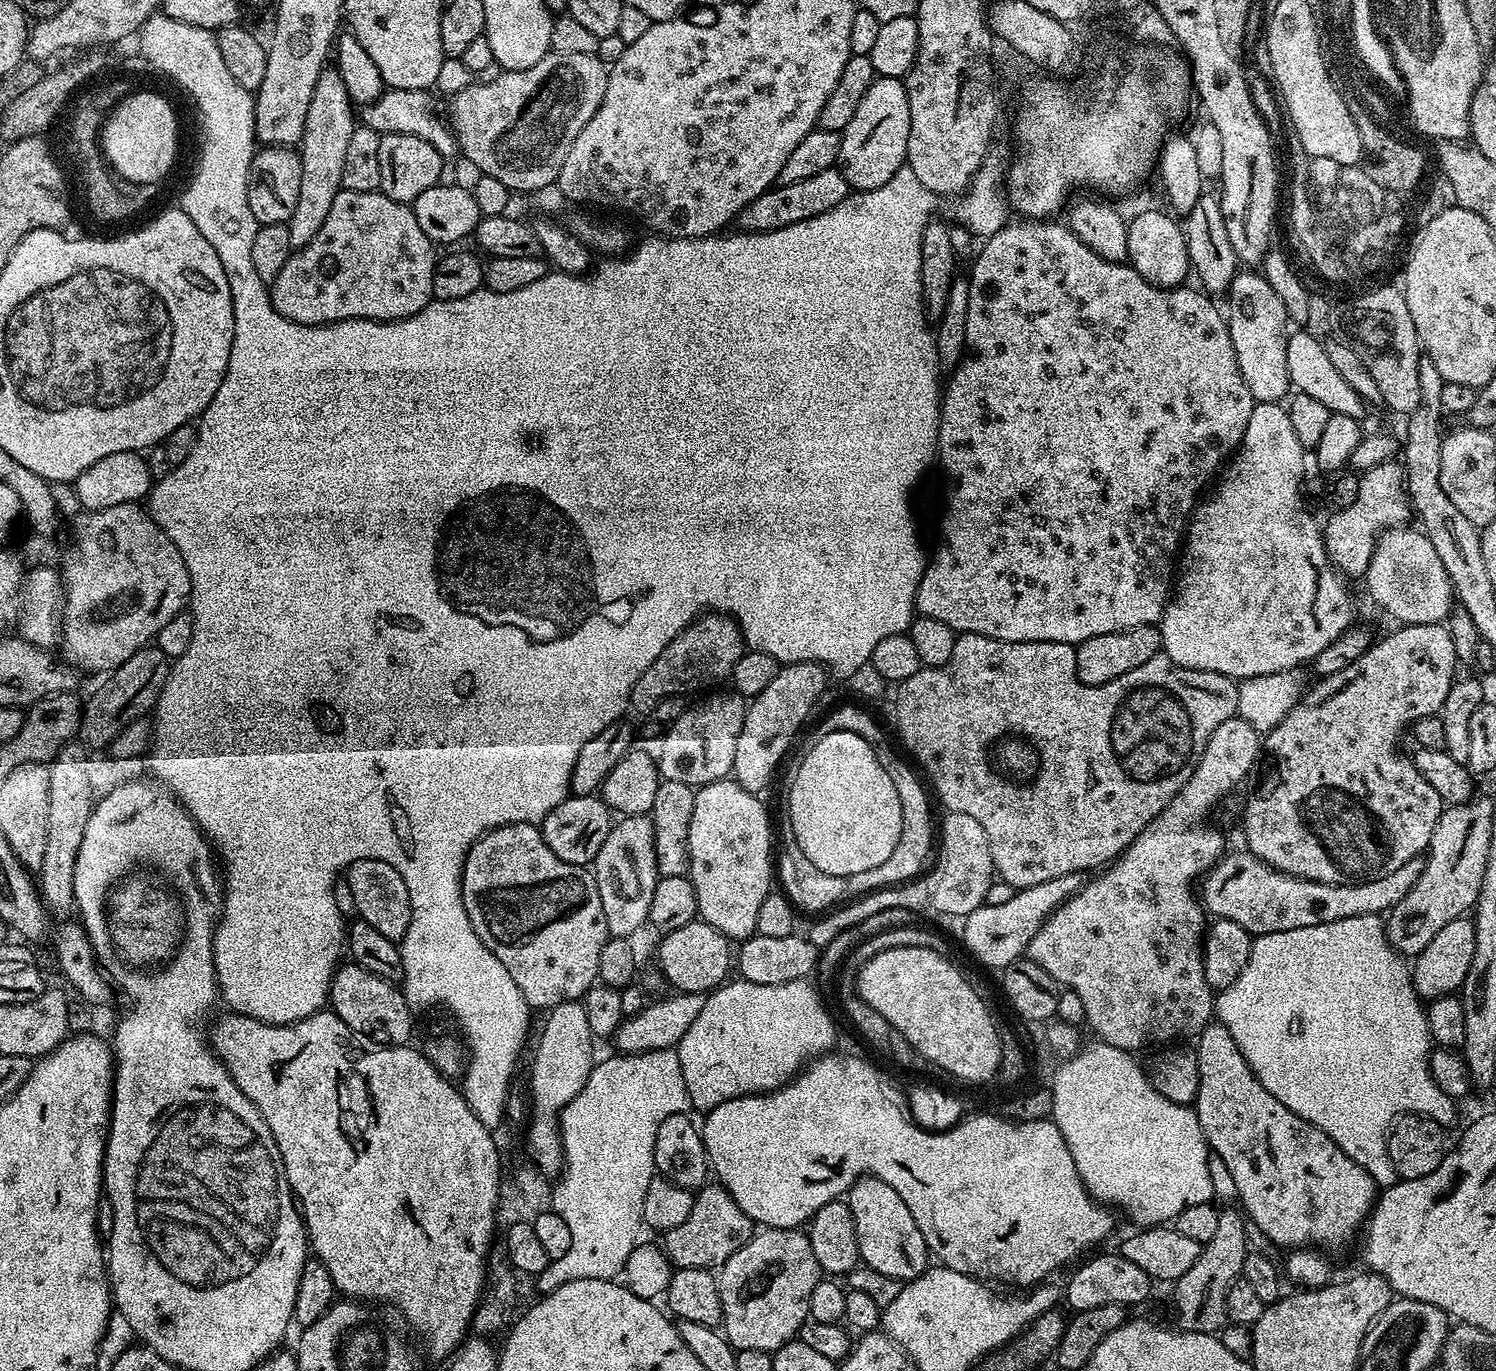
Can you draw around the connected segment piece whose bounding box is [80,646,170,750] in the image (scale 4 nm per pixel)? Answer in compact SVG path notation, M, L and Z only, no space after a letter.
M155 646L140 648L133 656L126 658L126 662L122 662L122 666L114 669L105 679L108 680L105 684L100 684L93 690L92 697L86 700L83 705L80 717L80 732L83 743L92 750L95 748L107 749L116 741L118 734L122 734L122 730L126 730L126 726L130 726L130 722L147 717L156 707L156 699L160 697L160 691L168 677L169 667L170 658L166 654L162 654L162 650Z

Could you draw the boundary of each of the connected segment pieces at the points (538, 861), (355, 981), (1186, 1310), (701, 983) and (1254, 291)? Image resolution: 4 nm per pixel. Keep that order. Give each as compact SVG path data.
M509 822L506 826L490 830L484 836L477 838L472 843L472 849L468 851L468 856L464 859L460 889L462 890L461 902L466 906L466 914L470 918L470 926L474 926L474 934L478 934L478 938L482 938L484 947L492 951L492 956L498 958L498 962L502 966L506 966L510 978L514 978L514 986L518 990L522 990L522 998L526 998L529 1009L551 1010L557 1008L562 1002L580 1000L587 994L589 988L597 983L600 975L598 954L602 954L602 946L610 939L610 935L595 878L593 873L583 864L562 862L562 858L558 858L558 854L554 854L554 850L550 850L550 846L546 846L543 831L535 823Z
M344 962L332 973L332 986L328 990L331 1011L346 1022L349 1033L365 1036L376 1046L404 1046L412 1036L414 1009L406 1002L403 991L389 980L370 974L362 965Z
M1235 1207L1224 1208L1218 1218L1218 1231L1208 1244L1200 1249L1198 1262L1182 1274L1172 1285L1172 1304L1176 1307L1175 1323L1186 1332L1219 1333L1228 1320L1226 1298L1230 1286L1241 1279L1244 1263L1250 1251L1248 1232L1244 1229L1246 1220Z
M697 918L686 926L678 926L678 930L663 933L661 940L664 941L656 952L660 959L660 972L673 984L677 993L709 993L729 979L728 967L731 969L734 964L734 948L728 937L714 930L714 926Z
M1240 270L1230 282L1226 299L1230 342L1234 342L1238 370L1242 370L1242 378L1253 401L1258 404L1283 401L1290 392L1286 370L1286 342L1290 335L1290 321L1286 306L1282 306L1282 298L1278 298L1274 286L1270 286L1270 282L1266 282L1259 271Z

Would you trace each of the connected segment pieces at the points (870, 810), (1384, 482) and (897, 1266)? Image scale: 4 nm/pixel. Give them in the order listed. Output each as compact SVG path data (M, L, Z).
M825 732L819 738L821 740L814 741L812 749L801 758L792 776L786 822L794 830L794 838L802 854L806 854L818 870L839 877L862 874L862 870L870 870L886 862L894 846L898 846L902 833L902 801L898 798L894 782L882 770L878 755L865 738L846 732Z
M1395 459L1386 460L1380 465L1365 471L1360 476L1358 498L1351 506L1337 508L1328 521L1323 521L1324 545L1332 566L1345 577L1363 577L1370 566L1372 551L1376 549L1376 539L1386 526L1405 523L1410 516L1408 487L1404 484L1404 465Z
M867 1174L854 1182L846 1194L850 1214L854 1214L854 1230L858 1234L858 1250L863 1267L878 1270L890 1278L907 1282L918 1278L930 1267L930 1253L914 1214L902 1202L902 1194L894 1186L886 1186L882 1178Z

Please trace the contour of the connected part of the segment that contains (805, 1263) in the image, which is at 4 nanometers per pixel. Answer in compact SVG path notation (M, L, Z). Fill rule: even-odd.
M764 1228L757 1231L746 1242L746 1246L742 1246L735 1252L731 1258L723 1264L718 1272L718 1283L720 1285L720 1301L722 1302L722 1331L727 1336L732 1347L737 1350L762 1350L763 1352L774 1353L784 1344L789 1344L791 1340L797 1339L800 1327L804 1321L809 1319L808 1311L810 1310L810 1294L814 1294L814 1286L818 1286L818 1282L822 1278L820 1267L818 1266L818 1258L814 1258L814 1250L810 1250L810 1242L808 1241L807 1231L800 1228Z

